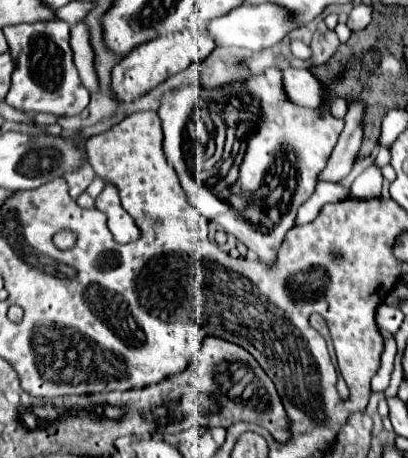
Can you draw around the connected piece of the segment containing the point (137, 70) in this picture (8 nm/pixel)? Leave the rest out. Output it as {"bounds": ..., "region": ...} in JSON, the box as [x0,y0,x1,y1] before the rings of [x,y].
{"bounds":[112,28,214,102],"region":[[[198,28],[194,32],[182,32],[182,34],[170,34],[164,38],[156,38],[152,42],[146,42],[144,46],[138,46],[132,50],[128,56],[124,56],[114,68],[112,68],[112,92],[114,98],[120,102],[132,102],[146,92],[154,90],[158,84],[162,84],[166,78],[174,76],[176,72],[188,68],[194,62],[194,56],[198,54],[198,60],[204,60],[212,50],[214,50],[212,36],[204,30]]]}

